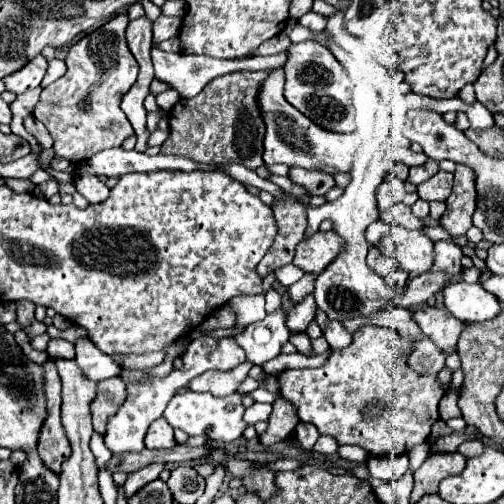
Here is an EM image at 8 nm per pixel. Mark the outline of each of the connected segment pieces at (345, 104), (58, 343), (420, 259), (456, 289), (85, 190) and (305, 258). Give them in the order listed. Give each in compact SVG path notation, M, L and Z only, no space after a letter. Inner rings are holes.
M315 40L291 44L285 62L285 98L315 124L331 132L353 132L355 130L355 108L353 90L347 70L331 54L329 48Z
M51 338L49 346L47 346L47 354L51 358L63 358L63 360L73 360L75 358L75 346L67 340L57 340Z
M393 226L393 230L377 242L379 250L385 256L399 260L399 266L405 272L421 274L433 266L433 240L429 240L419 230L407 230L403 226Z
M453 282L445 290L445 306L447 310L465 322L483 322L499 314L501 304L497 296L483 290L479 282L467 284L467 282Z
M87 174L87 176L77 176L75 180L75 186L77 186L77 192L83 194L89 204L95 204L95 202L103 202L107 196L109 196L109 188L105 186L103 180Z
M333 232L307 236L299 242L297 254L293 258L293 264L299 266L303 272L323 272L323 268L335 258L335 254L341 250L343 242Z

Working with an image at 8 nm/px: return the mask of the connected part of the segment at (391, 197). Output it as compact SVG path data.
M399 178L381 182L379 188L377 188L377 206L379 206L379 212L391 208L393 204L401 202L403 198L405 198L405 184Z

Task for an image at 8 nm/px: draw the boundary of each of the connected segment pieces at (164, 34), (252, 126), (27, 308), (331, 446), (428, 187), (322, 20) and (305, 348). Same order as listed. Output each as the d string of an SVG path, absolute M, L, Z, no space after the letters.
M161 14L153 24L153 40L155 42L163 42L163 40L179 34L179 28L181 28L181 20L179 18L171 18L171 16Z
M233 72L215 78L195 98L181 98L169 112L169 138L161 144L161 154L183 156L199 164L243 164L251 170L263 166L263 134L265 126L257 106L257 90L267 72Z
M23 300L17 304L17 322L27 328L33 324L33 312L35 312L35 304L31 304L29 300Z
M319 436L319 440L313 446L313 450L319 452L319 454L323 454L323 456L329 456L329 454L333 454L337 450L337 446L339 444L335 440L331 440L331 436Z
M439 170L435 176L431 176L431 180L417 186L417 194L427 202L447 200L447 196L451 194L451 186L453 186L453 174Z
M307 12L305 16L299 18L299 24L301 24L301 26L307 26L307 28L313 30L313 32L321 32L321 30L325 30L327 18L321 16L321 14L315 14L315 12Z
M299 332L299 334L291 336L289 342L295 344L295 348L297 348L301 354L309 354L309 352L311 352L311 340L309 340L309 336L307 336L305 332Z

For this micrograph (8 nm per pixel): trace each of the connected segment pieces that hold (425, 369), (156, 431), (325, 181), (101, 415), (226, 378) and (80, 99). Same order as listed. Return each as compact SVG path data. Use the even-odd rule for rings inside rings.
M421 338L417 344L417 350L414 350L408 356L408 364L417 372L417 374L439 374L445 366L445 354L435 348L435 344L429 338Z
M157 418L145 436L145 446L149 450L167 450L175 446L175 438L173 438L173 428L167 424L165 418Z
M291 168L289 178L297 184L301 184L303 188L309 190L311 196L323 196L327 194L333 186L335 186L335 178L327 172L319 172L319 170L305 170L305 168Z
M113 376L97 382L97 396L91 402L91 416L93 416L93 428L99 434L105 434L107 418L121 406L125 396L127 392L121 376Z
M243 362L233 370L221 372L221 370L207 370L199 376L195 376L189 382L189 388L195 392L211 392L213 396L227 396L233 394L239 386L239 382L243 382L247 378L247 372L253 364L251 362Z
M117 14L95 32L83 36L67 52L67 72L43 88L41 98L33 108L33 116L49 130L55 142L55 156L69 162L81 162L99 150L121 146L123 140L133 134L131 124L119 108L121 96L133 86L139 72L125 38L127 24L127 14Z

